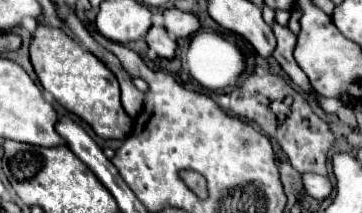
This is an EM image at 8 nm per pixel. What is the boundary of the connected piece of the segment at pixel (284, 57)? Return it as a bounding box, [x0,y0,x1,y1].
[272,23,318,101]

